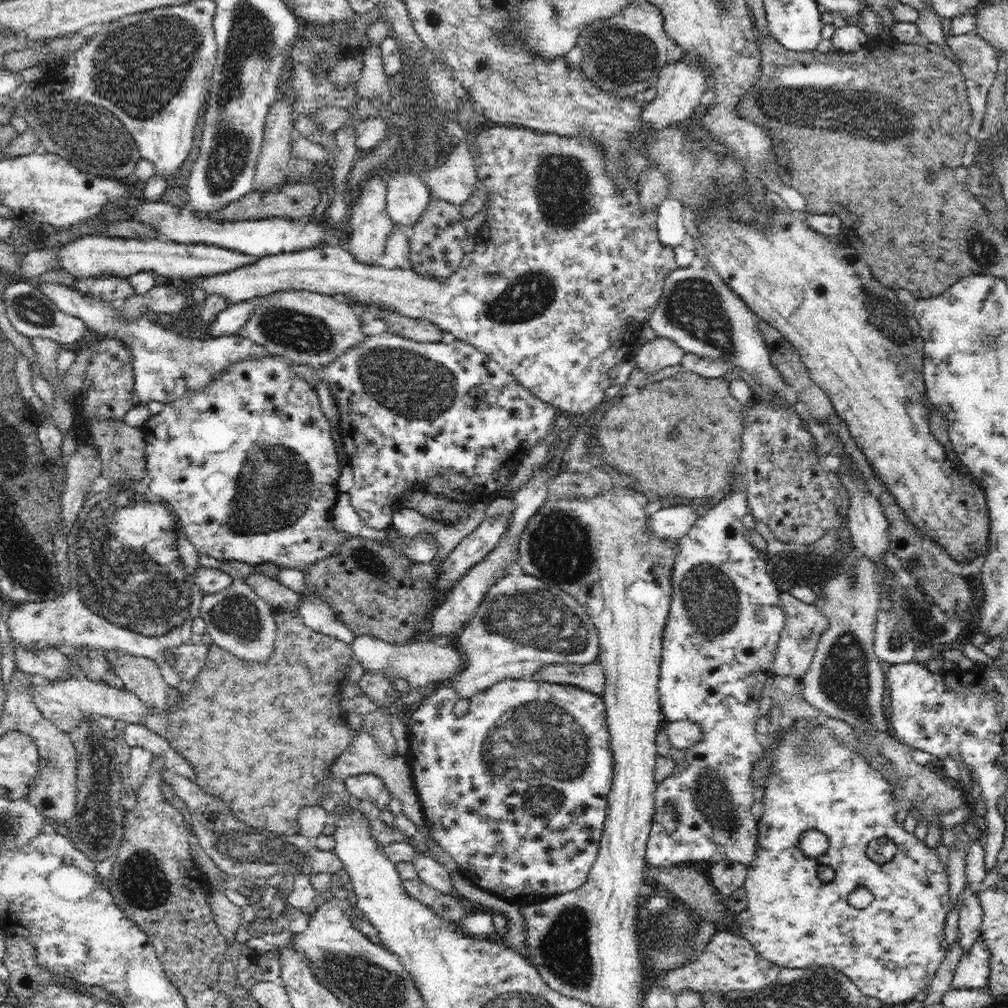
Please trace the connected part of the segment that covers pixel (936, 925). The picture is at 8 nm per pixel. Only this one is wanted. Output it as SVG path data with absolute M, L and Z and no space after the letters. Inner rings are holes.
M808 724L808 726L802 726L802 728L794 726L788 732L786 740L782 740L778 744L778 748L774 750L774 774L772 774L772 780L769 780L768 776L768 782L766 782L763 792L764 816L762 816L762 820L759 820L758 823L756 858L753 859L752 865L747 870L745 884L743 885L744 890L746 890L746 896L748 896L748 905L744 911L736 913L731 917L734 922L733 932L740 934L744 940L748 941L752 945L752 948L756 949L758 957L781 969L804 969L813 965L830 966L846 974L863 995L873 996L883 1003L890 1005L906 1005L910 1001L913 1001L918 992L926 990L931 985L932 979L936 976L936 971L938 971L940 964L942 964L946 957L948 943L944 939L943 930L946 914L951 911L950 883L948 883L948 878L946 878L946 868L942 866L942 862L938 858L938 852L928 848L924 844L924 841L918 840L916 836L908 834L904 830L904 826L894 820L898 812L898 806L894 806L894 802L892 802L895 794L893 788L888 786L888 780L853 747L844 744L842 740L834 740L834 736L830 736L822 726L814 728L814 724ZM808 830L818 830L828 837L830 848L822 856L810 859L801 852L799 846L800 836ZM883 837L895 842L897 852L891 862L878 864L870 860L870 857L866 855L866 850L868 850L870 841ZM824 864L828 864L835 872L834 879L827 884L822 884L818 877L818 870ZM859 887L865 887L874 895L874 902L869 907L856 909L849 904L850 894Z

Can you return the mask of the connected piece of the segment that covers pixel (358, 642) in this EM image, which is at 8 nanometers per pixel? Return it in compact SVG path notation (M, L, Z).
M370 635L354 637L349 644L353 650L353 660L357 660L367 672L385 674L391 682L395 678L404 678L408 681L408 690L414 691L430 682L443 680L452 681L456 674L464 670L465 657L458 652L452 643L436 642L430 639L413 639L403 645L392 644Z

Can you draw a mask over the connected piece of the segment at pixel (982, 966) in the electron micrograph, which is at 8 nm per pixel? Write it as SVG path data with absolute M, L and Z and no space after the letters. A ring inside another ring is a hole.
M981 934L972 942L970 950L962 956L954 973L951 988L986 988L990 976L990 950L986 948Z

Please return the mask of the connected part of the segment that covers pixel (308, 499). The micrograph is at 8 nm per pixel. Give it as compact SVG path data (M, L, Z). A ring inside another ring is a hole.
M250 355L240 363L230 363L224 371L218 372L208 386L200 391L188 392L170 403L164 403L164 409L142 426L145 436L146 448L146 476L145 484L153 495L158 495L166 504L170 504L178 513L179 532L185 534L188 542L194 545L200 554L208 554L220 561L246 562L249 565L258 565L263 562L273 562L280 568L300 569L304 572L310 569L316 561L330 557L335 550L352 535L344 531L336 531L332 527L332 507L340 493L338 491L338 478L342 466L339 461L338 450L331 433L331 424L322 411L319 396L315 386L308 384L299 372L292 371L292 363L285 358L275 355Z

